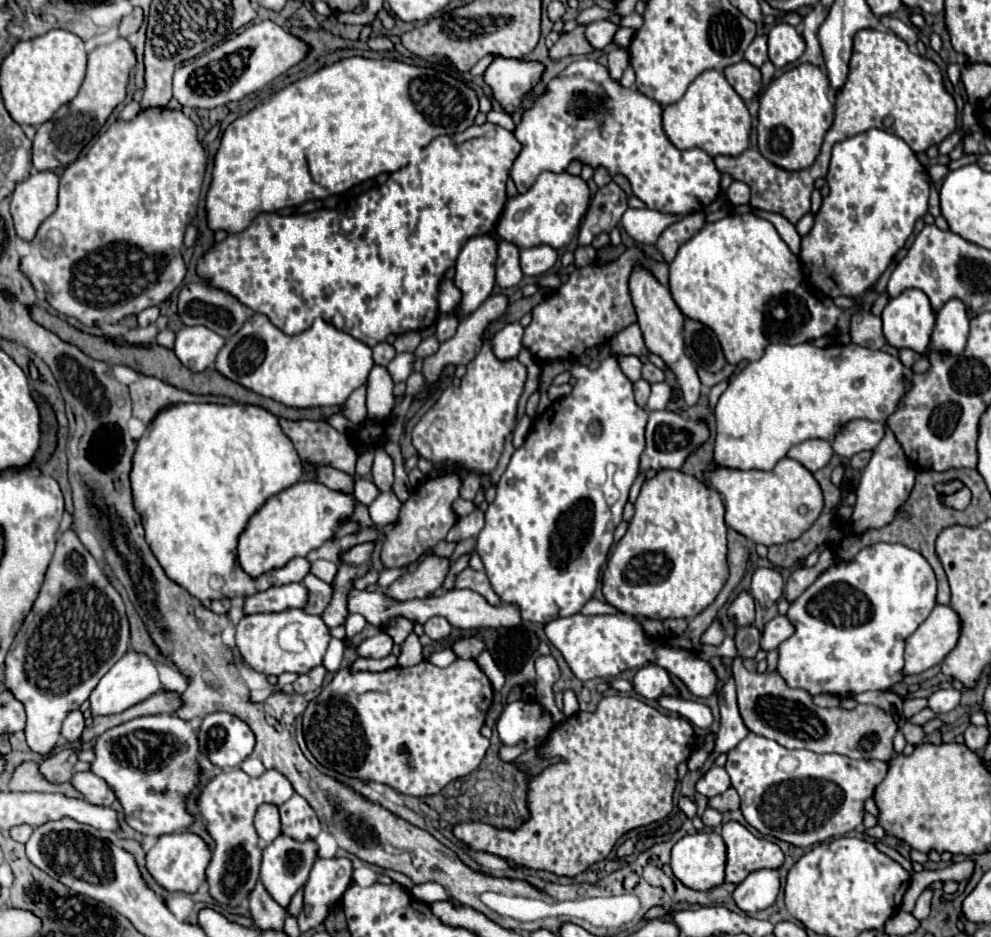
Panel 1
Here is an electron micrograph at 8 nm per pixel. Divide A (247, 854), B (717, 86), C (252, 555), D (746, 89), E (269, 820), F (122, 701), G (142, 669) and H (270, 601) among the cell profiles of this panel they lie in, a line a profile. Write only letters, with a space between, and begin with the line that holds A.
A
B
C
D
E
F G
H

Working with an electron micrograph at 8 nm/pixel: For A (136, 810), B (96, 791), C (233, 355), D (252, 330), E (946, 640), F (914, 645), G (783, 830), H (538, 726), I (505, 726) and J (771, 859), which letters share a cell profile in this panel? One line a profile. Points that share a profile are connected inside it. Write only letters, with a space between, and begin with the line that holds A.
A
B
C D
E F
G
H I
J

